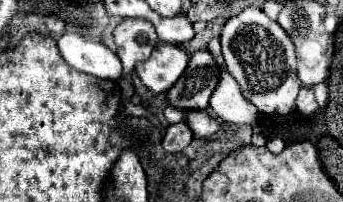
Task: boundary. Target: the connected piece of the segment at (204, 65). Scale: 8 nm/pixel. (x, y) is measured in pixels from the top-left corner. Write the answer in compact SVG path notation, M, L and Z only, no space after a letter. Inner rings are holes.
M208 50L192 54L182 78L164 94L166 102L178 110L206 110L208 98L218 82L218 64Z

